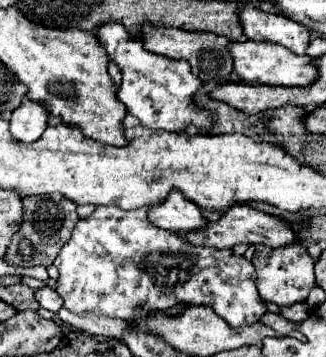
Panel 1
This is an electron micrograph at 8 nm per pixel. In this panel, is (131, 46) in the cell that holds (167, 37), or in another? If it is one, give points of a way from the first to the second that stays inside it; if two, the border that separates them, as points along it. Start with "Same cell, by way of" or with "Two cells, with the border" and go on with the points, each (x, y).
Two cells, with the border (141, 37), (143, 47), (146, 50), (154, 52), (154, 54), (161, 54), (172, 60), (188, 61), (191, 71), (196, 75), (196, 78), (203, 82)

